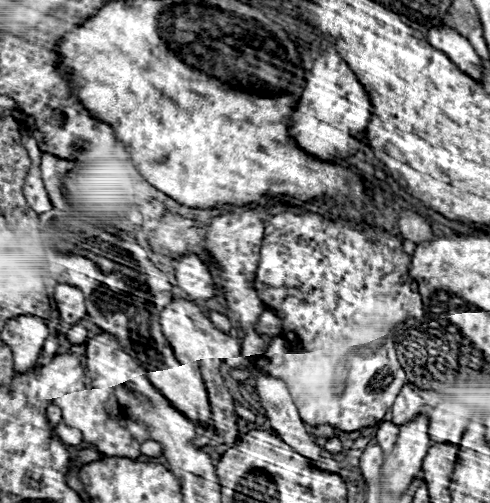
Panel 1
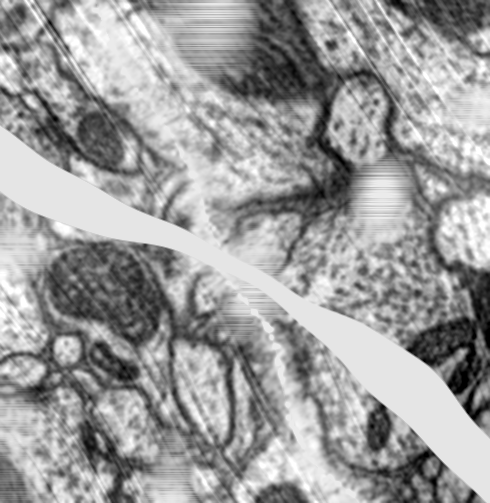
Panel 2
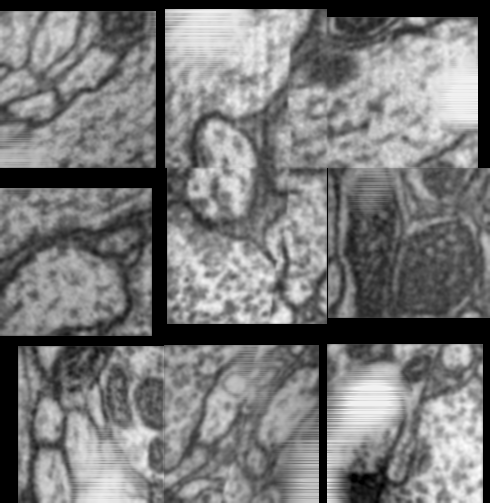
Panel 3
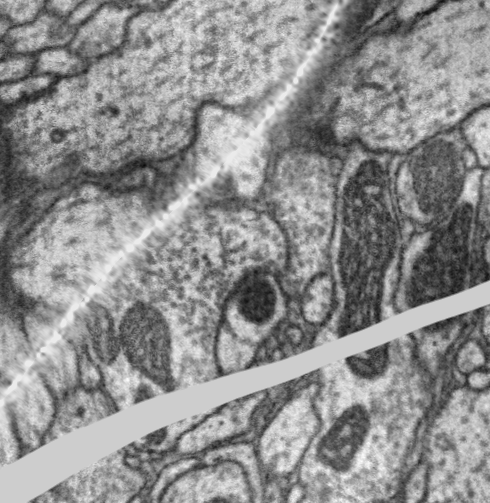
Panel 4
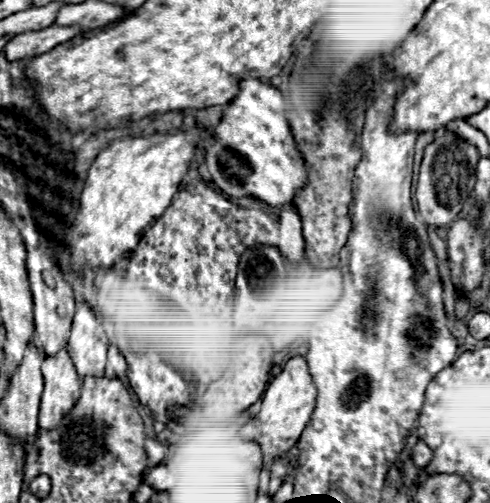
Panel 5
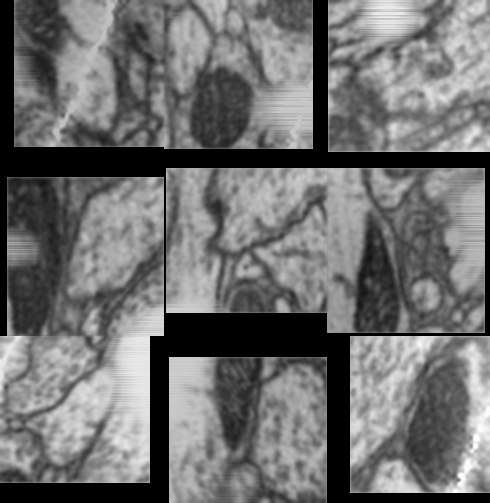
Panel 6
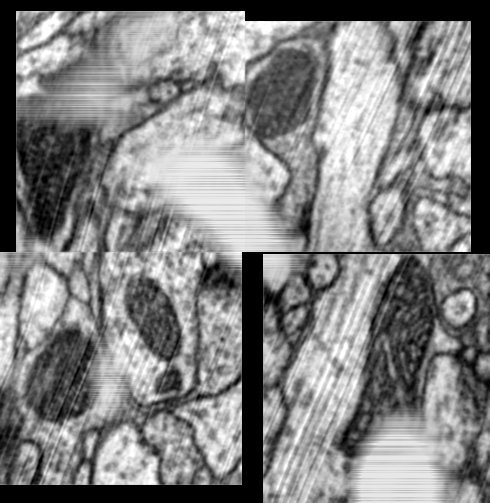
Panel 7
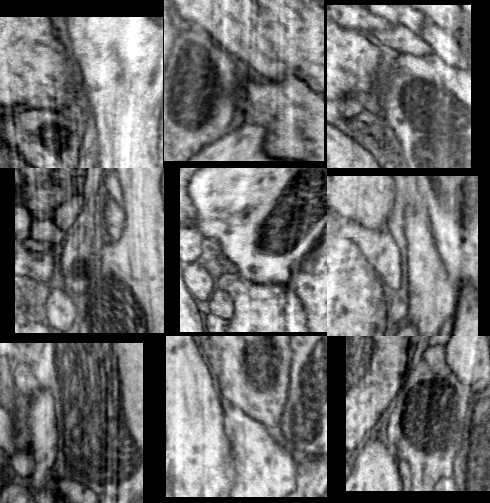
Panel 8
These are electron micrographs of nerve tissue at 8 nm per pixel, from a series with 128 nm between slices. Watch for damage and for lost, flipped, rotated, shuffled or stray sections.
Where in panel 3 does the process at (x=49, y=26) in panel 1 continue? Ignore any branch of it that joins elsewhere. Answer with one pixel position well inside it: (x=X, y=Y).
(x=440, y=169)

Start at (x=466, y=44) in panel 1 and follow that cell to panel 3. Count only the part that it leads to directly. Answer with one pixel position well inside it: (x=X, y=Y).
(x=95, y=66)

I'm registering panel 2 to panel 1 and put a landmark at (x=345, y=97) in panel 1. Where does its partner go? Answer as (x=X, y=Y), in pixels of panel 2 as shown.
(x=378, y=105)

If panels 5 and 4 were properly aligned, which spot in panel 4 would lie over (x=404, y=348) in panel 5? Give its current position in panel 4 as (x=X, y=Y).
(x=399, y=383)

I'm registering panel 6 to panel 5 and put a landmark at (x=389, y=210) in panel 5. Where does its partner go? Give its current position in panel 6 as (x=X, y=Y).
(x=337, y=182)

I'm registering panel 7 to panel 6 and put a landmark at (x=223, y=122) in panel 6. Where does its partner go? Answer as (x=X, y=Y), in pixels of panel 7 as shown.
(x=59, y=399)

